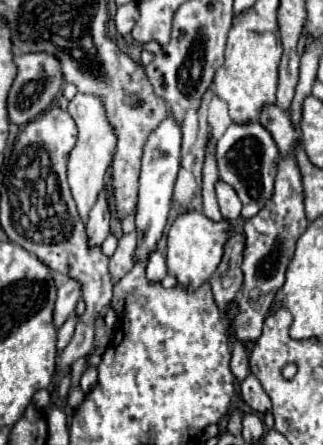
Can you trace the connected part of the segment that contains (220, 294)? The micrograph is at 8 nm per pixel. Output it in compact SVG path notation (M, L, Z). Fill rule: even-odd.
M233 234L227 240L219 270L215 270L215 274L209 280L215 302L221 312L227 310L227 306L237 298L243 286L241 262L243 262L243 234Z

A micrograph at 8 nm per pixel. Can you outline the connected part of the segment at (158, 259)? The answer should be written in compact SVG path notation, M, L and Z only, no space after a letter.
M153 252L147 264L147 280L153 282L161 282L167 276L167 264L165 264L165 256L161 252Z

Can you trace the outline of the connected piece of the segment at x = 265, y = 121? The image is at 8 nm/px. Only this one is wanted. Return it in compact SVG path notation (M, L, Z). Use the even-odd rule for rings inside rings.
M275 104L269 106L267 110L263 110L259 122L271 132L281 154L287 154L287 150L291 150L291 142L295 142L295 138L299 138L299 132L295 132L291 128L289 114L279 114L279 110L275 110Z

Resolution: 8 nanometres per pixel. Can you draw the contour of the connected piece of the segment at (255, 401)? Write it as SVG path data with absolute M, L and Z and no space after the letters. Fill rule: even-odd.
M249 374L243 382L241 382L241 394L243 394L243 400L259 414L265 414L265 412L271 412L271 400L269 396L265 394L265 390L261 388L259 380L255 374Z

